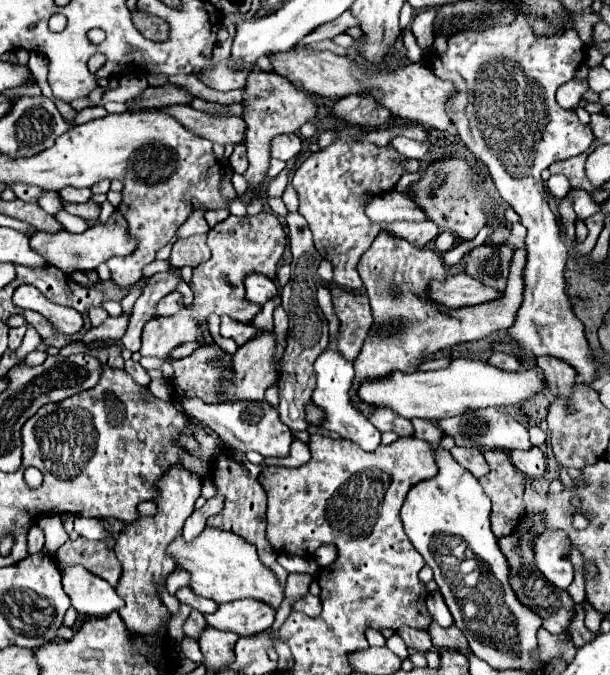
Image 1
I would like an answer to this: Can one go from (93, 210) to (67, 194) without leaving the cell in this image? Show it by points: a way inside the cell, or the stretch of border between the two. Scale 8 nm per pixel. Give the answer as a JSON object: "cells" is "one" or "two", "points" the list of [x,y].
{"cells":"two","points":[[63,201],[78,205],[89,202],[91,200]]}

